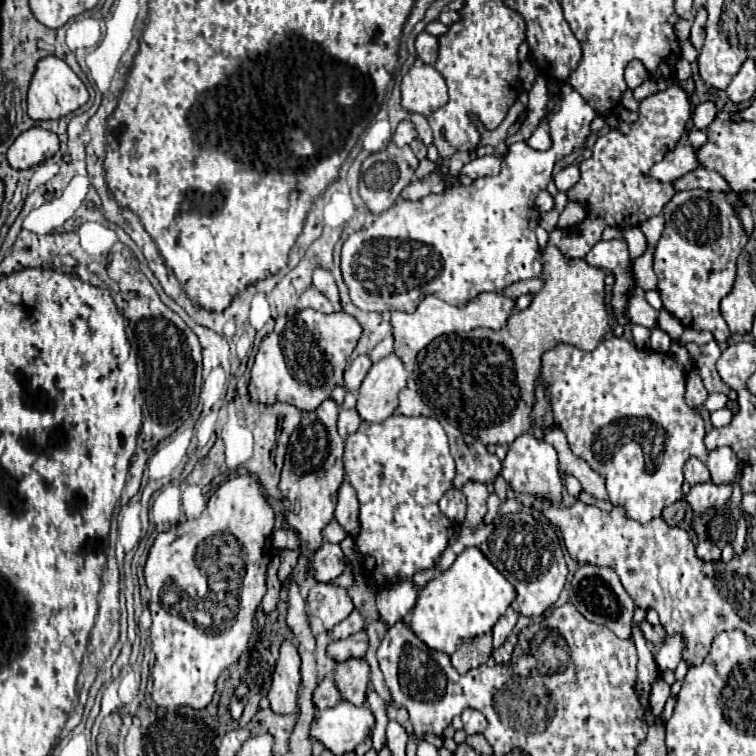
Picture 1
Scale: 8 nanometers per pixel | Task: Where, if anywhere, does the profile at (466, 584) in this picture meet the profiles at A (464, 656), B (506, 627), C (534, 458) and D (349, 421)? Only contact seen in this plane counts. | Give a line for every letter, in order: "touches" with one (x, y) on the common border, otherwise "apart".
A: touches (471, 640)
B: touches (499, 617)
C: apart
D: apart

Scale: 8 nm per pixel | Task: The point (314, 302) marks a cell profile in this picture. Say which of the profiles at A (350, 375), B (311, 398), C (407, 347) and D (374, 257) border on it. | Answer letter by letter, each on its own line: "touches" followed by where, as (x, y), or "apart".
A: apart
B: touches (319, 311)
C: apart
D: apart

